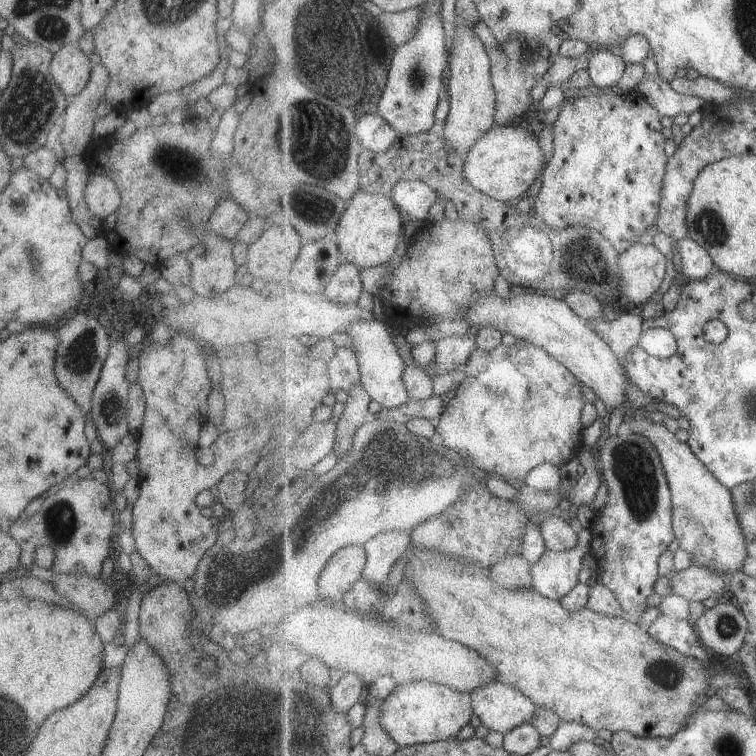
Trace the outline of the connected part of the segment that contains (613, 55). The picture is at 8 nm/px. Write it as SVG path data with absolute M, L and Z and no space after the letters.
M603 49L590 55L589 67L592 82L599 88L616 85L625 72L626 62L619 50Z

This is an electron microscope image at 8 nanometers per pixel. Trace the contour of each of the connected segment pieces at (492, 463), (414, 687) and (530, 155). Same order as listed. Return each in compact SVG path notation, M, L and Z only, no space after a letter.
M503 342L493 348L493 350L483 350L481 347L475 348L467 360L467 365L465 366L467 376L465 380L455 387L453 391L448 396L445 410L441 414L439 420L437 421L437 430L442 437L443 444L447 446L447 450L454 450L459 453L460 458L466 456L474 456L476 458L477 464L480 466L482 473L487 475L497 475L508 481L513 481L517 484L523 484L524 478L533 469L536 469L539 465L549 463L562 466L564 463L568 462L570 459L577 456L577 452L584 448L583 446L583 424L581 424L581 412L583 412L583 406L587 403L583 392L581 392L581 380L577 378L576 374L573 374L568 368L565 368L557 358L552 354L549 354L546 349L540 346L526 343L525 345L511 344L505 346Z
M420 680L396 685L393 691L387 696L386 706L381 708L379 720L383 730L400 747L408 747L419 743L427 744L455 737L463 726L469 724L471 714L473 713L474 708L471 693L453 690L450 686L437 684L430 680Z
M496 124L465 154L464 172L467 180L495 200L511 203L521 199L535 182L539 172L543 173L547 166L536 131L529 124Z

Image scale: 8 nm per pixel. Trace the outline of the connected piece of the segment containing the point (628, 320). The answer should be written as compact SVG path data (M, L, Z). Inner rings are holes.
M626 311L615 320L586 320L594 332L597 332L609 346L614 348L617 358L623 360L631 348L640 341L643 320L640 315Z

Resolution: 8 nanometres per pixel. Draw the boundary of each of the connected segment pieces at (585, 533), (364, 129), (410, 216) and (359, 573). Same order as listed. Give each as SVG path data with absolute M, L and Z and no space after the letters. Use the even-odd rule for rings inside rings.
M590 527L579 532L578 544L575 548L565 551L547 549L541 560L531 565L535 590L553 600L560 601L565 598L579 584L583 556L591 552L592 538Z
M379 112L359 118L355 132L364 149L378 153L387 152L399 138L397 129Z
M399 181L391 196L406 220L419 222L427 220L429 208L442 199L432 186L423 181Z
M364 546L339 550L321 572L319 598L321 600L343 599L345 593L363 576L367 566L368 554Z

